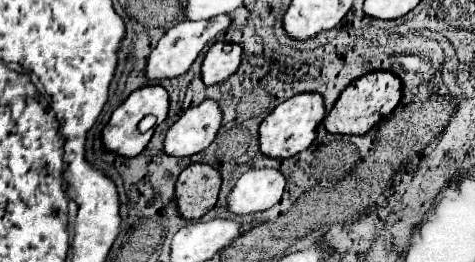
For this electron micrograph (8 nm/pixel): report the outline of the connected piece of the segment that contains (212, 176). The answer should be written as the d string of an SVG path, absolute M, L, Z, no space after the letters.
M188 165L176 181L176 201L182 217L200 219L204 213L208 213L218 201L220 185L222 175L212 165Z

